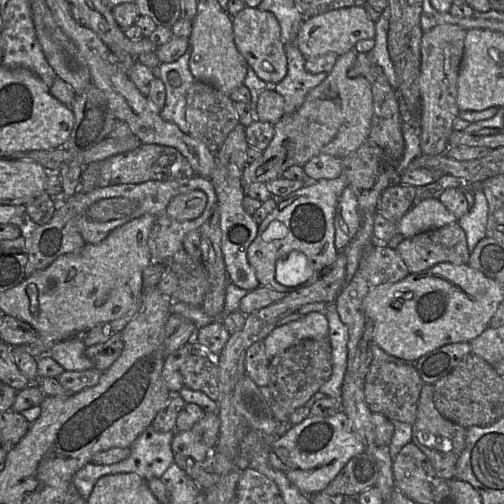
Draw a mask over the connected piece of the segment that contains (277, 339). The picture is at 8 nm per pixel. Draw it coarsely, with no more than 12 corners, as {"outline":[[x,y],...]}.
{"outline":[[324,313],[277,325],[263,340],[269,361],[305,339],[329,339]]}

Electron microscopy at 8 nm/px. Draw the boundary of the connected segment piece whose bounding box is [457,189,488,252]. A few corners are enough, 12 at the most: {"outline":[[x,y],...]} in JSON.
{"outline":[[481,189],[474,202],[457,220],[469,251],[486,237],[488,202]]}

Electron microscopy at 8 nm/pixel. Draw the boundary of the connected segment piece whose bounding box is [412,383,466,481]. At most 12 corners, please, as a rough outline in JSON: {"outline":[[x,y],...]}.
{"outline":[[422,387],[412,443],[436,474],[455,478],[466,428],[436,409]]}

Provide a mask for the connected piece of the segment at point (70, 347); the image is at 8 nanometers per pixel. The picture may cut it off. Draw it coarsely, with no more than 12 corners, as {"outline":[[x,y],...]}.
{"outline":[[81,337],[54,345],[48,355],[65,370],[90,370]]}

